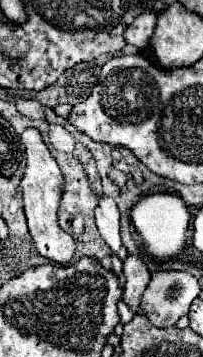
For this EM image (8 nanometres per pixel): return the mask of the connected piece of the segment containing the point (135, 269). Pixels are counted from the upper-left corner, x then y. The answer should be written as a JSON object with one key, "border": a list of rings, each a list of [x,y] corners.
{"border":[[[128,255],[124,261],[124,293],[122,301],[136,313],[140,311],[140,301],[144,295],[144,289],[150,283],[150,273],[140,257]]]}

